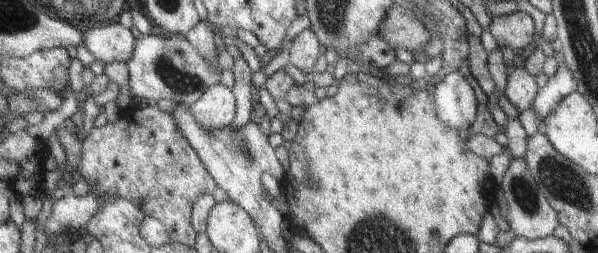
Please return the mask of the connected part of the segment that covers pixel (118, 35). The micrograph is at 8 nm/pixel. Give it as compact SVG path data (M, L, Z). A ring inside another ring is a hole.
M119 20L90 28L84 34L84 46L97 60L105 63L130 62L136 52L136 44L135 29L126 28Z

